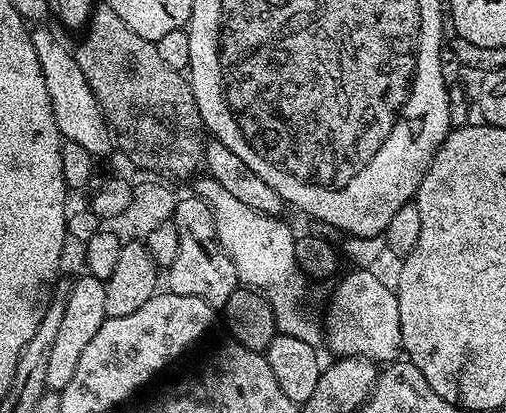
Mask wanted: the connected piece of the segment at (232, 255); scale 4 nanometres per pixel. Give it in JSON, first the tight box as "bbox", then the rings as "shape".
{"bbox":[195,177,323,348],"shape":[[[208,177],[201,178],[196,180],[198,183],[195,187],[195,194],[203,201],[207,201],[207,205],[215,217],[217,239],[221,242],[221,247],[227,253],[227,257],[235,265],[238,284],[259,292],[266,299],[275,313],[275,325],[280,334],[299,337],[299,341],[307,341],[307,345],[320,348],[323,343],[323,323],[318,316],[316,319],[309,312],[309,306],[313,303],[313,291],[309,288],[312,287],[310,280],[301,274],[299,265],[295,261],[295,231],[292,231],[284,223],[284,218],[276,215],[264,215],[243,205],[243,201],[236,199],[232,193],[227,193],[227,189],[223,189],[223,185],[219,185],[219,181]]]}

